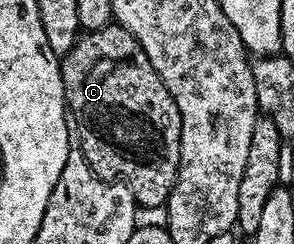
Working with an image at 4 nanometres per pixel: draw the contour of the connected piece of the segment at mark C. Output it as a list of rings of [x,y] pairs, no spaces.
[[[111,24],[99,30],[83,33],[73,48],[67,54],[61,55],[60,65],[62,67],[66,109],[76,127],[77,141],[80,143],[94,175],[106,182],[117,182],[127,186],[138,206],[165,206],[168,196],[176,184],[176,176],[180,168],[180,132],[182,125],[180,124],[180,112],[176,108],[176,100],[172,100],[172,92],[168,92],[168,88],[164,88],[164,80],[160,80],[156,68],[152,68],[152,60],[148,60],[144,48],[134,39],[132,32],[128,32],[123,26]]]

